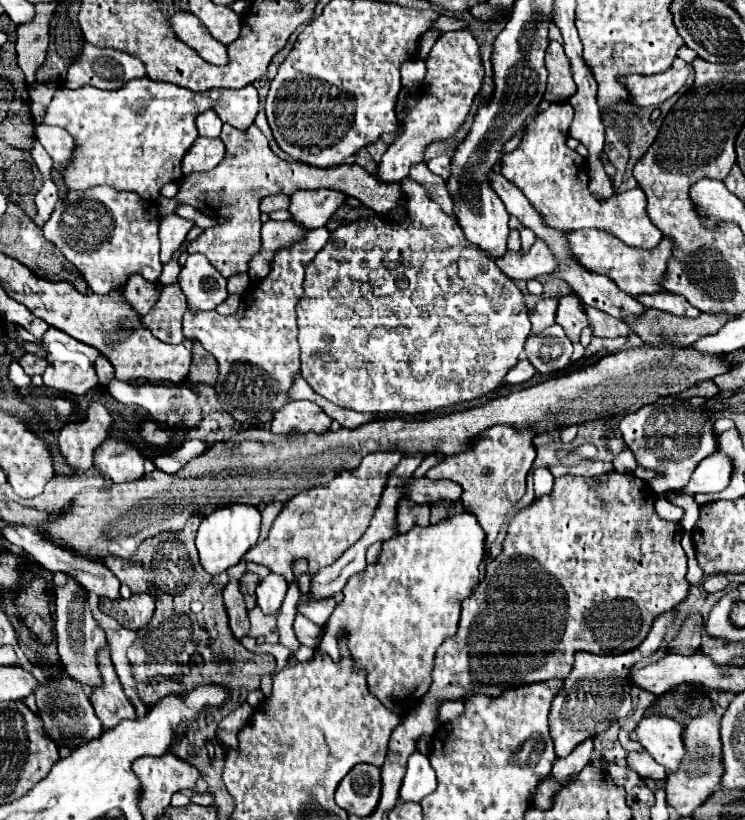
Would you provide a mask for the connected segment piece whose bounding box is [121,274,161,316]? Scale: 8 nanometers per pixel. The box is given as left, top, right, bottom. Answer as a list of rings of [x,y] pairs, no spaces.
[[[133,274],[129,276],[129,282],[125,284],[121,296],[127,300],[127,304],[141,316],[145,316],[153,302],[157,300],[157,294],[159,294],[161,286],[149,286],[149,282],[145,282],[139,274]]]

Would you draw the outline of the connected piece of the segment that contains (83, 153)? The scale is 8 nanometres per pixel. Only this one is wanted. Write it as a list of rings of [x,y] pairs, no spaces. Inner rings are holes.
[[[147,76],[127,82],[123,88],[105,92],[93,86],[83,86],[77,90],[59,88],[47,108],[45,122],[65,128],[73,140],[75,150],[71,156],[71,162],[63,172],[63,180],[69,190],[87,190],[95,186],[111,186],[115,190],[135,192],[145,200],[157,200],[159,192],[165,184],[177,182],[183,178],[181,172],[181,160],[195,142],[197,128],[195,128],[195,116],[213,110],[215,114],[231,124],[237,130],[247,130],[257,116],[257,88],[253,84],[239,89],[214,88],[205,92],[193,92],[189,88],[181,88],[169,82],[151,82]]]

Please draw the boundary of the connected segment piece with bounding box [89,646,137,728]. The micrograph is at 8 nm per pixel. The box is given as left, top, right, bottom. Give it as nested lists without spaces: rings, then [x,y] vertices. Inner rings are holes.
[[[103,646],[97,652],[97,668],[101,672],[101,686],[93,688],[89,700],[103,728],[113,728],[123,718],[137,718],[131,700],[121,690],[121,682],[117,682],[117,674],[109,658],[109,646]]]

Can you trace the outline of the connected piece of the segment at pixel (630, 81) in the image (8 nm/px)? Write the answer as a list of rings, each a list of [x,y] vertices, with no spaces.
[[[687,64],[683,70],[669,68],[657,76],[637,76],[625,78],[625,84],[629,86],[631,102],[635,106],[657,106],[671,98],[683,84],[691,72],[691,66]]]

